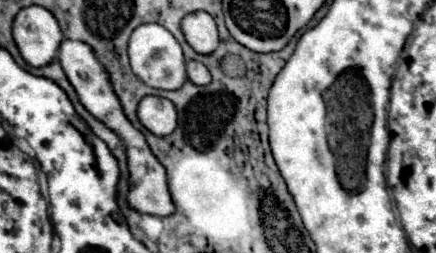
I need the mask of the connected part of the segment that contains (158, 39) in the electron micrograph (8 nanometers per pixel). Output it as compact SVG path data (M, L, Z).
M140 24L128 42L128 56L132 72L152 88L160 90L178 90L186 82L186 68L182 48L176 38L160 24Z

